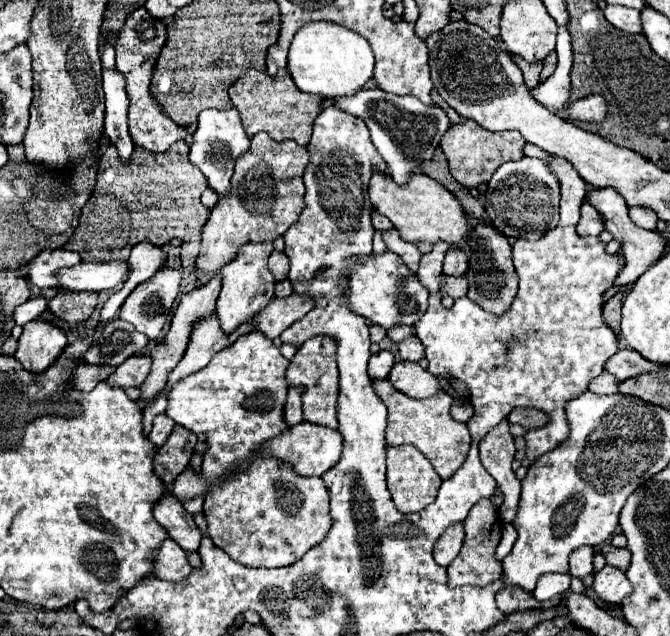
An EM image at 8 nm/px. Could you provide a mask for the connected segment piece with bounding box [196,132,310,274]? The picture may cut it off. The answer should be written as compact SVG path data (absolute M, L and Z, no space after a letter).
M266 132L252 136L250 148L236 160L230 192L218 200L202 226L196 266L206 274L214 274L236 256L242 244L272 242L278 234L284 234L304 208L304 170L308 158L310 152L306 146L294 140L276 142Z

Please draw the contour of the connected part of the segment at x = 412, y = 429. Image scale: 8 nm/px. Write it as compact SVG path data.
M388 378L384 380L372 380L374 392L384 400L388 408L388 428L386 428L386 444L388 446L404 446L412 444L416 446L436 468L436 472L442 476L442 480L448 480L454 476L454 472L464 464L471 446L471 436L468 426L462 422L456 422L450 416L450 396L446 392L436 392L432 398L410 398L396 390Z

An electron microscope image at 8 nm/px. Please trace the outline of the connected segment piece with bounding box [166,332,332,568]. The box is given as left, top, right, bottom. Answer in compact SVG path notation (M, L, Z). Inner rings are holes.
M250 332L250 334L240 336L240 338L238 338L234 344L230 344L228 348L220 350L220 352L214 356L214 360L212 360L206 368L202 368L202 370L198 370L198 372L194 372L194 374L182 378L180 382L176 382L176 384L172 386L172 390L168 392L166 416L170 416L176 424L180 424L180 426L184 426L184 428L188 428L188 430L192 430L192 432L204 432L204 434L206 434L208 450L206 450L206 454L204 454L204 462L202 462L202 472L206 472L204 476L210 478L210 480L224 478L220 484L216 484L216 486L210 490L208 498L204 498L204 516L206 516L206 522L208 522L208 536L210 536L210 540L212 540L218 548L222 548L234 562L240 562L240 564L244 564L244 566L248 566L248 568L280 568L280 566L290 566L290 564L294 564L296 560L300 560L310 548L318 546L318 544L326 538L326 534L330 532L330 528L332 528L332 516L330 516L330 506L328 506L328 504L330 504L330 496L328 496L328 490L326 490L322 478L304 478L304 476L296 476L296 474L292 472L292 468L288 468L286 464L282 464L282 462L278 462L278 460L264 460L264 458L254 456L254 452L258 450L258 446L260 446L262 442L266 442L268 438L278 436L278 434L282 434L284 430L288 430L288 426L286 426L284 420L282 420L282 414L284 414L282 408L284 408L284 400L286 400L286 392L288 392L288 386L286 386L286 380L284 380L286 366L288 366L288 360L280 354L280 350L272 344L272 340L268 340L268 338L262 336L260 332ZM232 464L238 468L238 472L236 472L232 478L226 478L226 472L228 472L230 468L234 468Z

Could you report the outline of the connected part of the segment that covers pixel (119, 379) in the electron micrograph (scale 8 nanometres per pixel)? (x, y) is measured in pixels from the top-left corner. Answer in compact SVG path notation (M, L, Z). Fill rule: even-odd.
M140 354L140 356L130 356L124 360L124 364L120 364L116 368L116 372L108 378L108 384L112 386L140 386L152 366L152 358L148 354Z

